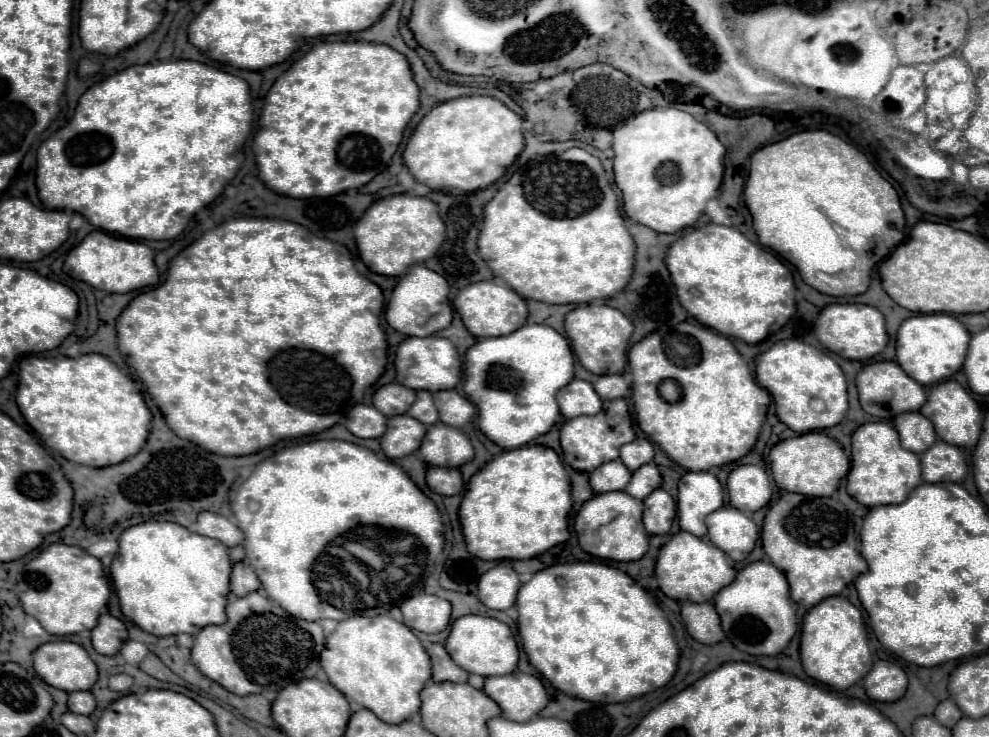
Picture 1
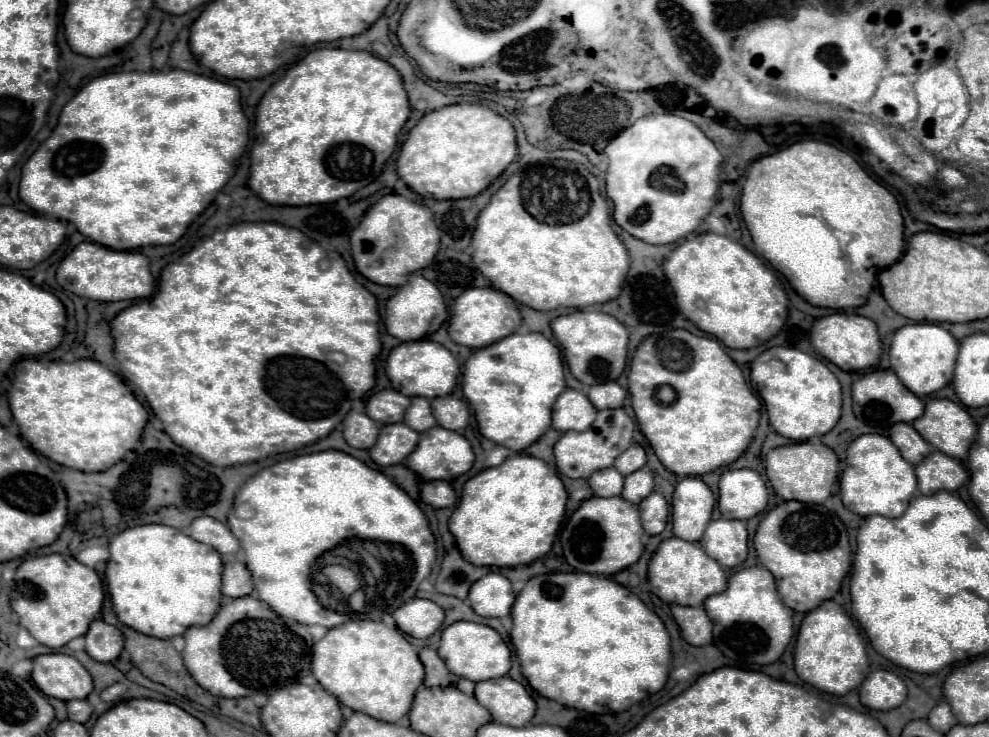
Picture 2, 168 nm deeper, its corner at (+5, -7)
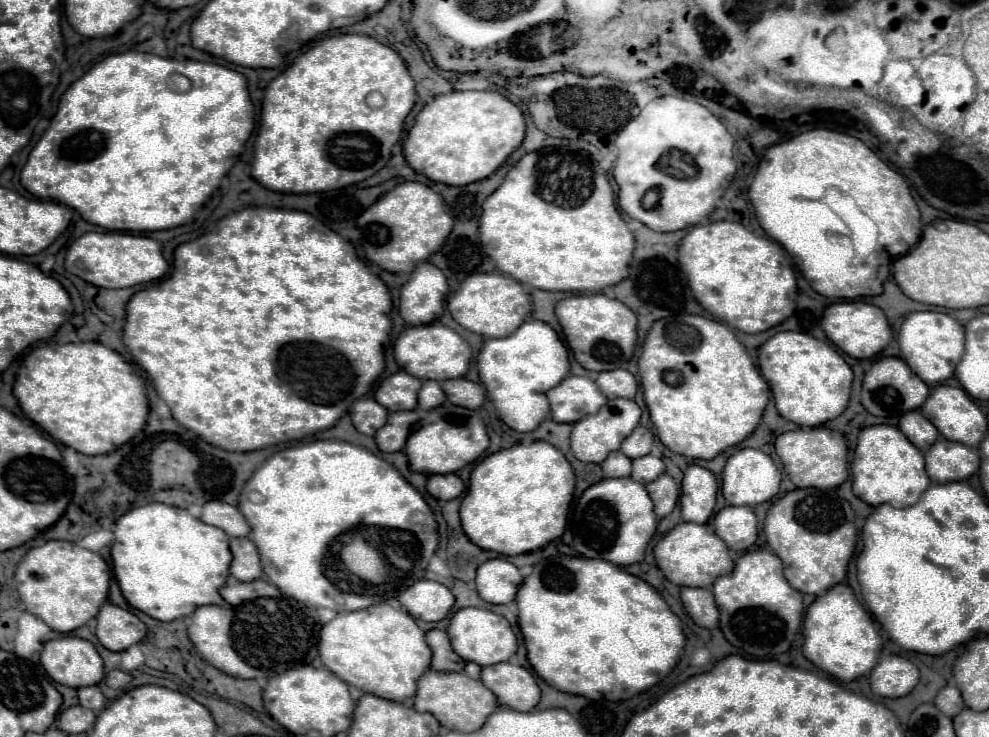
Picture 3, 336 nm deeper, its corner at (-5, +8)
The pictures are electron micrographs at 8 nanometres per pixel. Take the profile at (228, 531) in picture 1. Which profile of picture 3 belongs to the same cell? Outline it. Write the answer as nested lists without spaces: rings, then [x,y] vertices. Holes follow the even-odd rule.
[[[207,501],[203,505],[203,515],[201,521],[213,527],[223,529],[229,537],[247,537],[249,535],[249,525],[241,511],[233,505],[227,505],[223,501]]]

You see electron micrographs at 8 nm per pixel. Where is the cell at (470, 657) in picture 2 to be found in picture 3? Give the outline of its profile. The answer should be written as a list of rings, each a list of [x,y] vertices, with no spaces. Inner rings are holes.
[[[479,607],[459,609],[451,617],[447,633],[449,633],[449,641],[451,641],[451,647],[455,649],[455,653],[459,653],[459,657],[463,657],[465,661],[473,661],[481,667],[495,665],[499,661],[509,661],[509,657],[515,655],[515,651],[517,651],[517,637],[513,633],[509,621],[487,609],[479,609]]]

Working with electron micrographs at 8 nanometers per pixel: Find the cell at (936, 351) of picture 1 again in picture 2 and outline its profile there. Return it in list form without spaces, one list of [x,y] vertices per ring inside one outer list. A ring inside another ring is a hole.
[[[907,324],[899,328],[893,336],[889,348],[891,368],[897,378],[917,396],[927,396],[943,386],[947,386],[953,378],[953,364],[957,360],[959,342],[939,324]]]

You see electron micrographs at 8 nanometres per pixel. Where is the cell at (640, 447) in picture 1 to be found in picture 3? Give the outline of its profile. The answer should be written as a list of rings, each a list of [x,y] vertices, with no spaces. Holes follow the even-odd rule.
[[[637,427],[621,445],[621,451],[627,453],[627,457],[631,459],[637,459],[637,457],[643,457],[651,451],[651,445],[653,445],[653,435],[651,431],[647,431],[645,427]]]

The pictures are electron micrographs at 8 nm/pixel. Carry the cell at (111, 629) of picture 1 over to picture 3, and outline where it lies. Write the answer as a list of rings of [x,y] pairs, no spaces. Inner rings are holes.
[[[105,603],[97,615],[97,639],[109,651],[123,651],[147,635],[145,623],[117,605]]]

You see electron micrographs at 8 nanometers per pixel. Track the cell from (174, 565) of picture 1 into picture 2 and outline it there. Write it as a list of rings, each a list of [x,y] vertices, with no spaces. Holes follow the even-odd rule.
[[[143,524],[127,528],[111,540],[105,576],[119,622],[145,636],[171,638],[181,636],[189,626],[205,626],[215,616],[221,606],[221,570],[223,560],[213,546],[201,544],[165,524]]]

